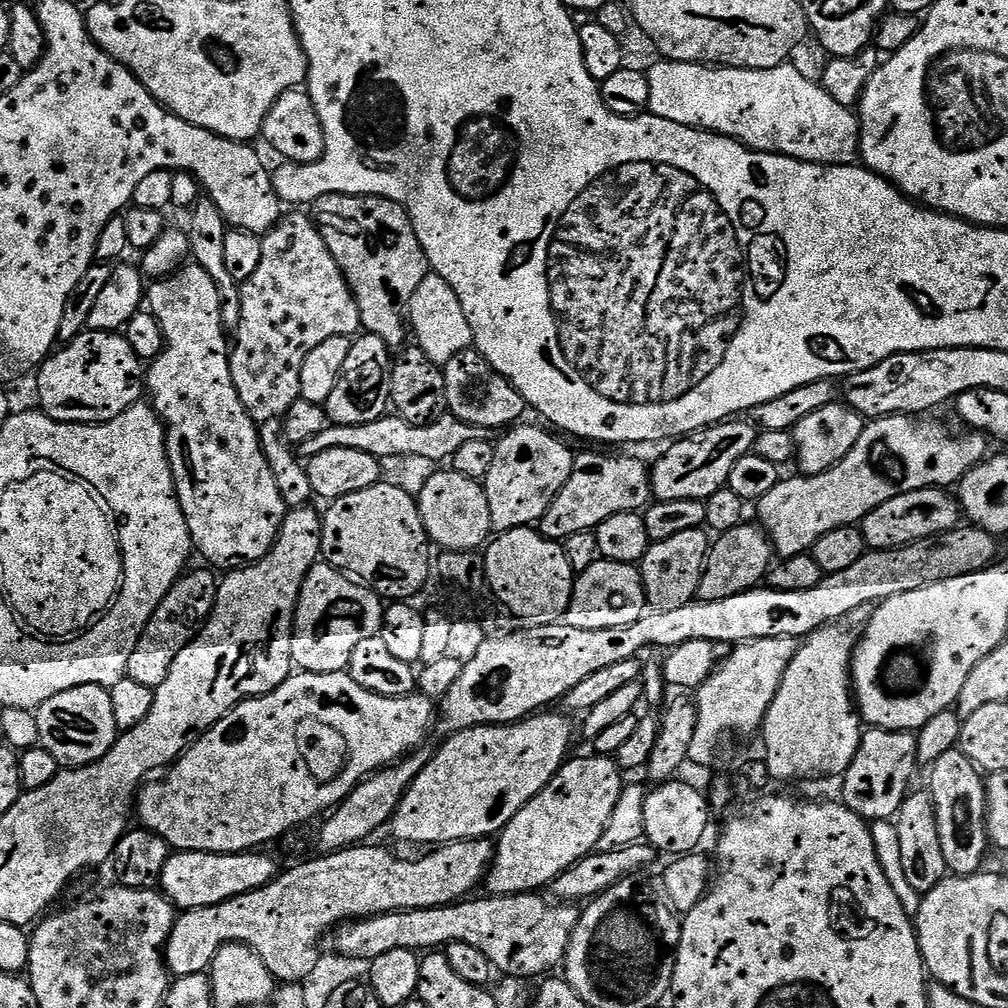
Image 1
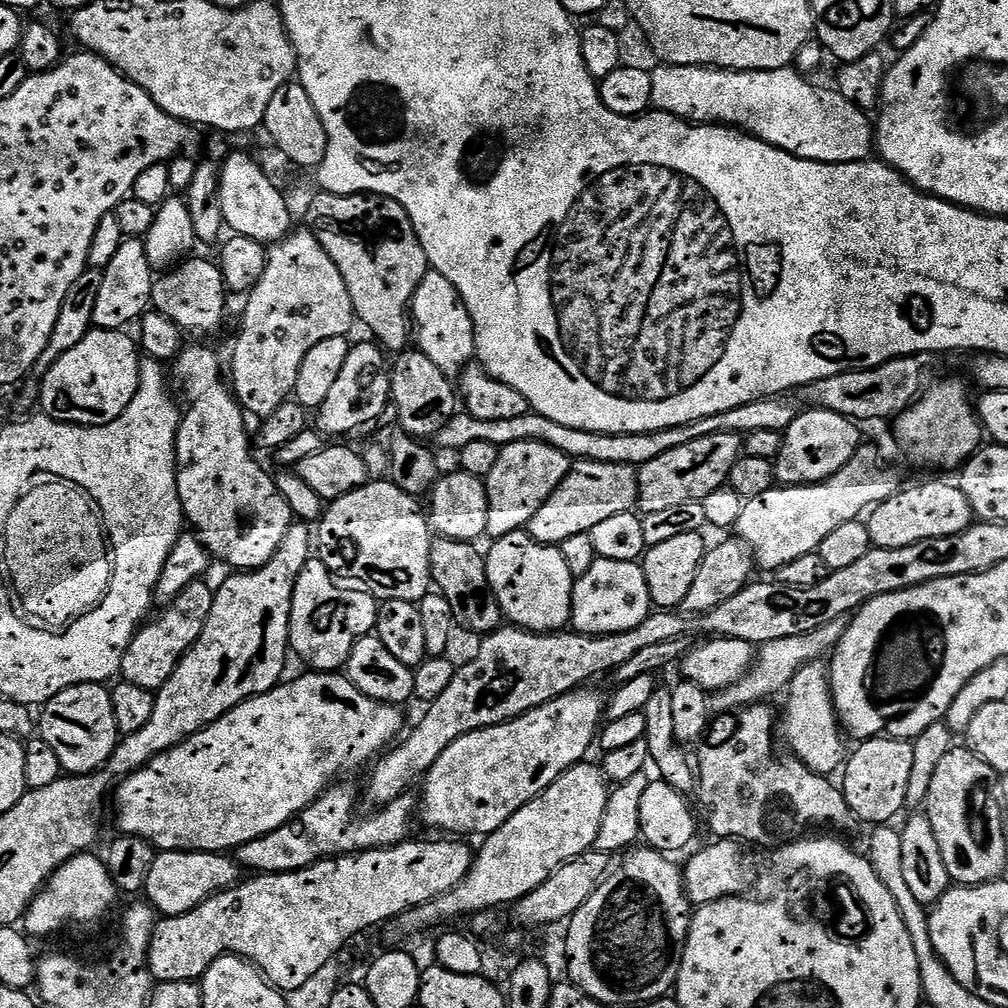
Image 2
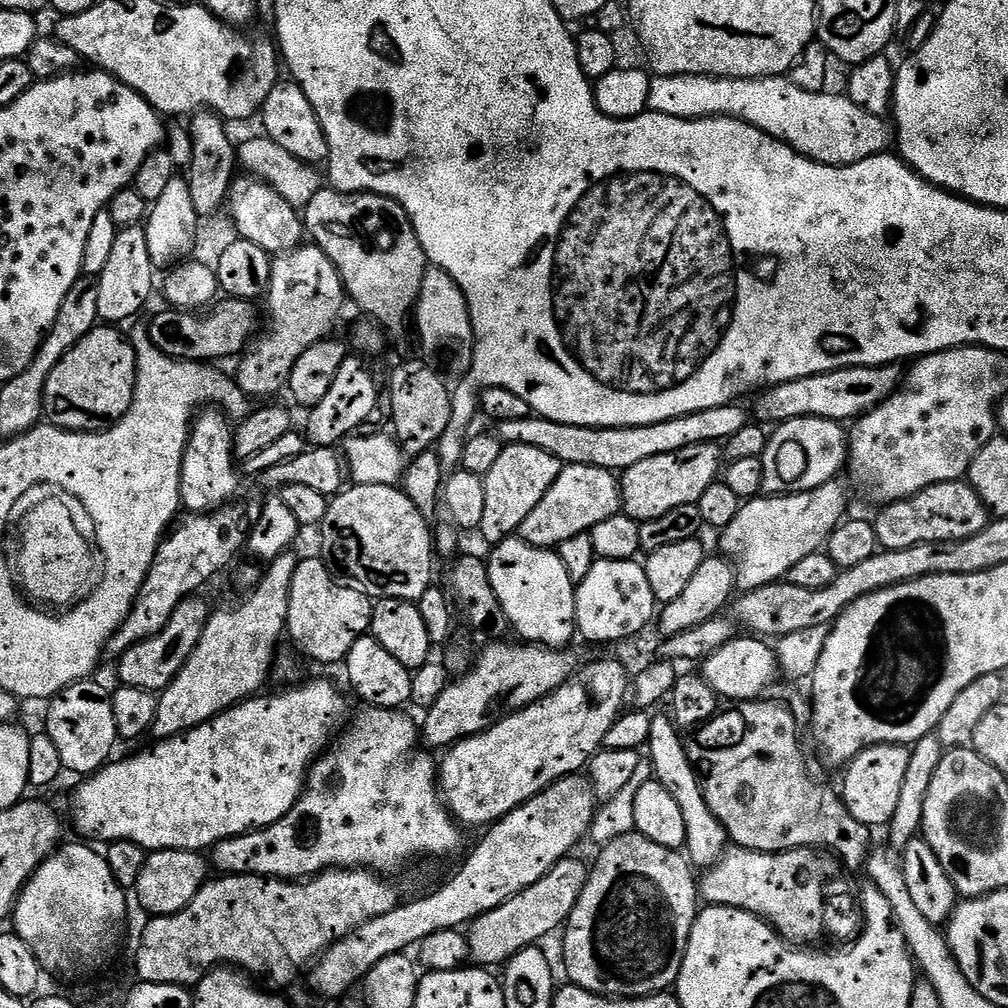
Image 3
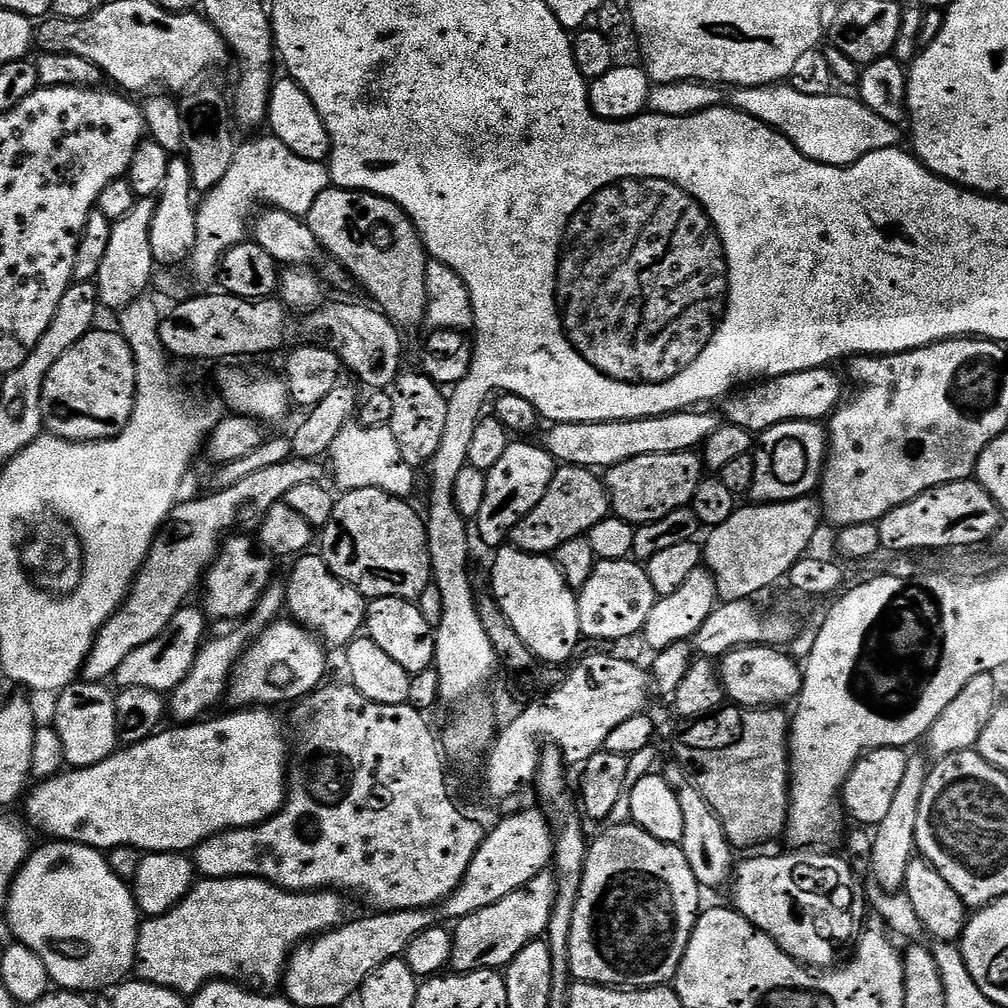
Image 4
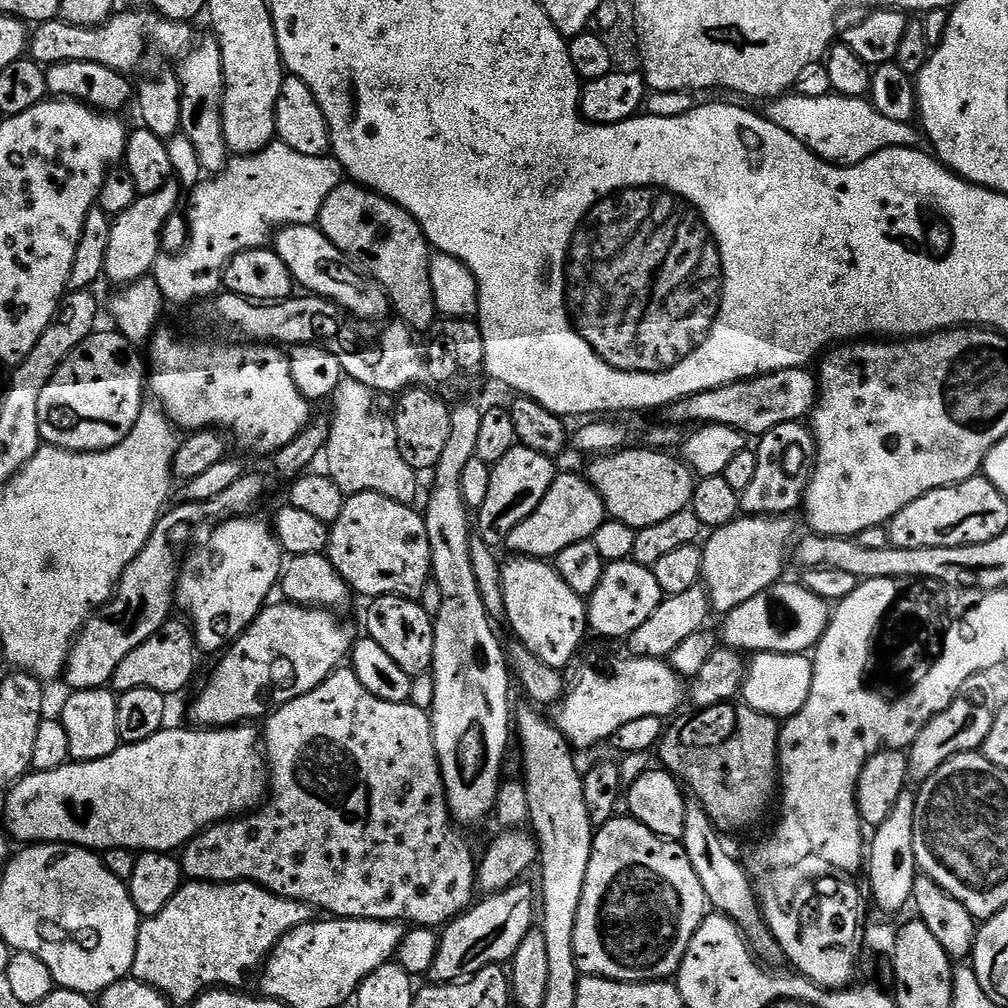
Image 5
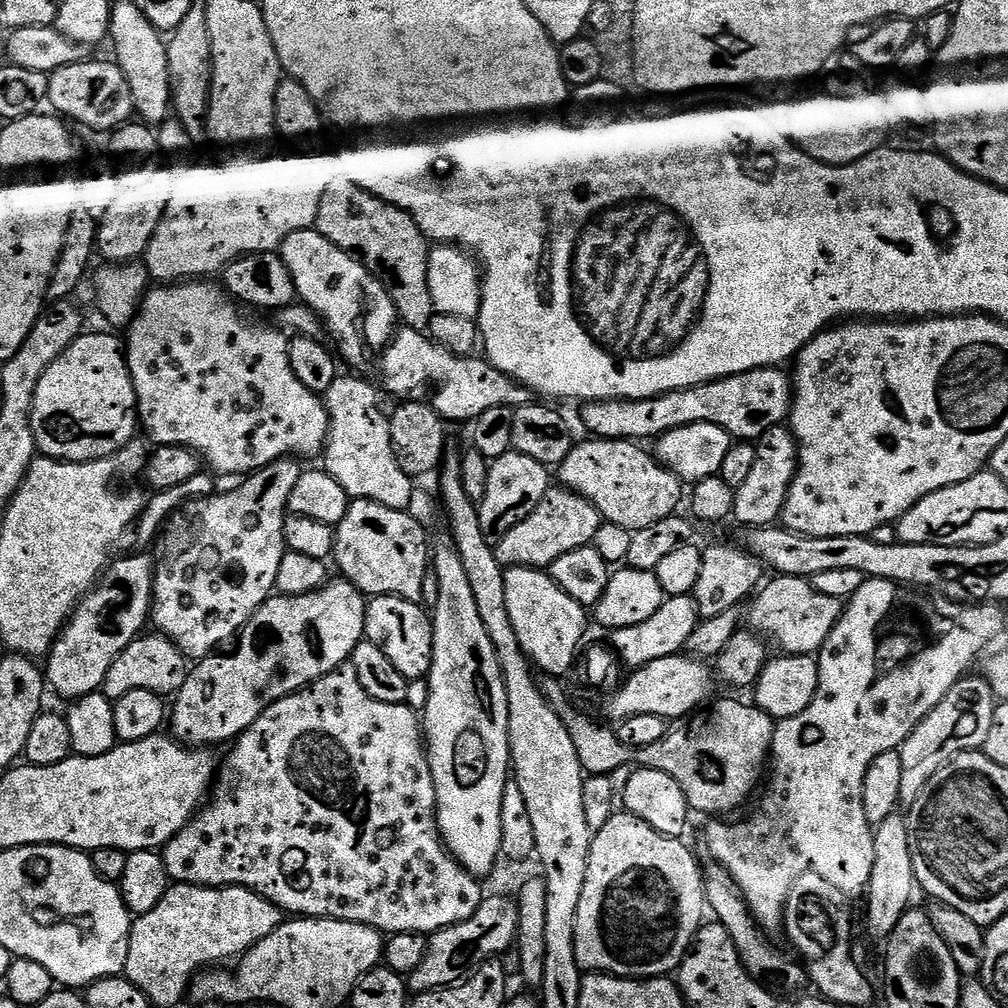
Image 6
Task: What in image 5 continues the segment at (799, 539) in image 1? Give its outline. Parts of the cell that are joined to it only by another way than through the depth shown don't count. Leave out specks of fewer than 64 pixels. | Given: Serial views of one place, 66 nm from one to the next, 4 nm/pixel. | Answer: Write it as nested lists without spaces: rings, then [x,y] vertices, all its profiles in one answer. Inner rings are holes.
[[[741,515],[726,526],[711,529],[708,541],[702,544],[702,587],[708,593],[708,603],[713,613],[726,614],[734,606],[742,606],[754,594],[762,594],[770,585],[777,583],[784,572],[784,551],[789,551],[797,535],[796,524],[788,516]]]

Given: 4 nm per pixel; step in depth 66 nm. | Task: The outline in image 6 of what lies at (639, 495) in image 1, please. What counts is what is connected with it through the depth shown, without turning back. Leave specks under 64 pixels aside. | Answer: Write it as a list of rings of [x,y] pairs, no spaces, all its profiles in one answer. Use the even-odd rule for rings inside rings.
[[[563,486],[549,487],[547,494],[538,502],[534,514],[522,518],[514,530],[507,532],[500,541],[495,544],[496,561],[509,568],[538,568],[547,569],[562,554],[570,554],[579,548],[591,545],[594,534],[598,534],[602,517],[600,512],[586,502],[576,492],[569,492]]]

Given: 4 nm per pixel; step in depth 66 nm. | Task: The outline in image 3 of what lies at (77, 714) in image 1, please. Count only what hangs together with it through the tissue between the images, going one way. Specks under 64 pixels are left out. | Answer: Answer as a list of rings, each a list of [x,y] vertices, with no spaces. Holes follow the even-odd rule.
[[[95,679],[80,680],[63,688],[58,695],[47,701],[48,728],[47,736],[58,746],[58,754],[62,758],[65,769],[71,772],[95,774],[109,763],[112,747],[118,744],[116,727],[114,726],[114,710],[109,689],[95,684]]]

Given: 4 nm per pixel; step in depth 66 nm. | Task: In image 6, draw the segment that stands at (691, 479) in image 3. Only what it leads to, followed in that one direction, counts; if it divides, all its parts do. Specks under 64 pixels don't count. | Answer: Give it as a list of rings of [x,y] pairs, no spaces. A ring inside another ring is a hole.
[[[587,438],[573,443],[570,454],[558,466],[559,483],[576,492],[600,512],[607,523],[622,526],[628,532],[646,530],[662,518],[677,515],[680,499],[685,499],[685,485],[660,463],[647,447],[635,440],[601,440]]]

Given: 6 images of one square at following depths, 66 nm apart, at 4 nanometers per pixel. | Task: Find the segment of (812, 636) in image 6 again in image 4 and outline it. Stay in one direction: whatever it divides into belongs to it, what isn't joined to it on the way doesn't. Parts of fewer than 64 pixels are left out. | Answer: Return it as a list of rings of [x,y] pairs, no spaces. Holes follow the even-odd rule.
[[[726,600],[717,603],[716,609],[702,622],[698,634],[694,634],[690,641],[693,649],[704,658],[721,658],[736,648],[767,645],[769,648],[779,649],[781,646],[791,645],[792,639],[798,631],[795,624],[784,612],[767,612],[764,608],[756,608],[757,601]]]

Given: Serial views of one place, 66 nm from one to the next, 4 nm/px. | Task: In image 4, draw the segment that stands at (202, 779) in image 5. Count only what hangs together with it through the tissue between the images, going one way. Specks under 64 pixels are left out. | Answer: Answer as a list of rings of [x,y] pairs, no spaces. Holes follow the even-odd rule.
[[[249,706],[243,710],[229,711],[229,716],[220,716],[217,720],[204,718],[199,722],[183,726],[172,726],[176,728],[165,727],[156,735],[143,740],[140,744],[129,744],[123,750],[113,752],[110,758],[106,758],[94,766],[68,770],[59,776],[52,776],[48,780],[39,781],[35,785],[36,789],[33,787],[23,801],[23,804],[25,803],[24,812],[28,815],[29,820],[27,820],[27,823],[33,829],[36,827],[38,831],[45,832],[48,835],[45,837],[48,838],[69,840],[71,844],[85,844],[91,848],[101,850],[117,848],[118,846],[130,846],[131,848],[137,848],[141,854],[149,852],[188,854],[195,850],[203,840],[209,840],[219,832],[228,832],[231,828],[253,828],[255,824],[261,824],[262,821],[276,815],[283,808],[286,799],[286,781],[290,767],[290,740],[289,737],[288,740],[284,737],[283,722],[272,712],[275,711],[264,706]]]

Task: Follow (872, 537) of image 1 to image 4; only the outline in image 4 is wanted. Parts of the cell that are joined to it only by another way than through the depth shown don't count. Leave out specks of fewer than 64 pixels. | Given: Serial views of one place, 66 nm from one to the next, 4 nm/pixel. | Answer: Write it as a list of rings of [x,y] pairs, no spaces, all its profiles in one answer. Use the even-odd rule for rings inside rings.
[[[975,479],[959,480],[943,484],[937,488],[926,490],[918,494],[910,502],[890,510],[878,521],[880,529],[880,546],[886,553],[888,552],[916,552],[919,548],[964,548],[967,544],[980,544],[991,541],[992,535],[1000,528],[1002,513],[1000,507],[990,498],[988,491],[977,484]]]

